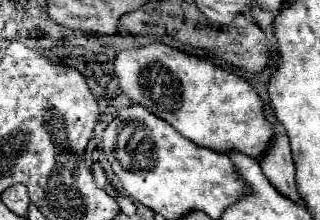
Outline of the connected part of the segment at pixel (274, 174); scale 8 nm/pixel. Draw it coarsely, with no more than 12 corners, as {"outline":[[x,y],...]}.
{"outline":[[266,111],[274,143],[260,167],[272,187],[300,201],[284,127]]}

